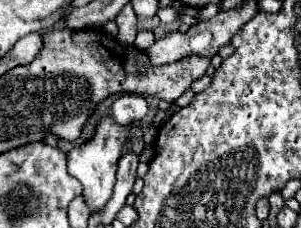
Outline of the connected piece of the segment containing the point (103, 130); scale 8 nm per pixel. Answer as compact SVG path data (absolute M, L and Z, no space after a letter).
M104 116L100 120L100 124L96 126L94 136L84 142L82 146L76 146L68 152L68 172L82 182L84 186L84 196L86 196L86 204L90 210L96 210L100 206L104 206L104 202L108 202L108 198L112 196L112 188L116 182L116 166L118 160L122 156L122 150L130 138L134 126L120 126L116 124L116 120L112 116Z

